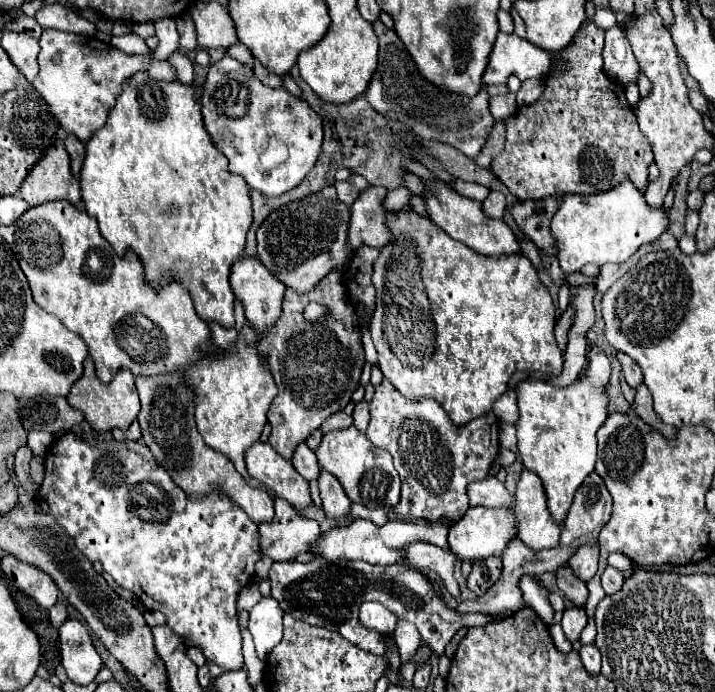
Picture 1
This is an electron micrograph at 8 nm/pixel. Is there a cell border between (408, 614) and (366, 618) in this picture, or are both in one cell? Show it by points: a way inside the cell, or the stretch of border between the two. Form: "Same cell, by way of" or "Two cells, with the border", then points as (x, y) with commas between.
Two cells, with the border (359, 614), (360, 607), (366, 601), (377, 601), (388, 609), (392, 609), (398, 620)

